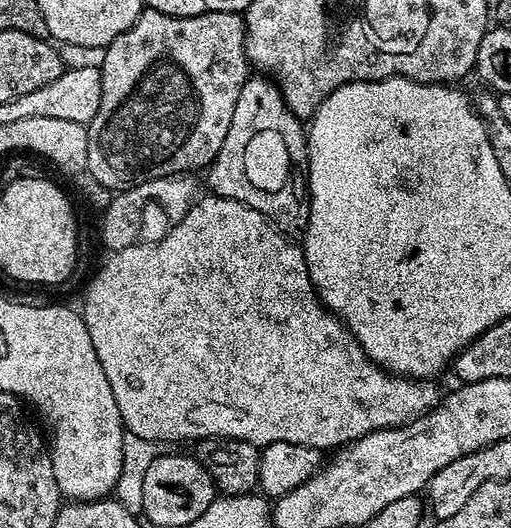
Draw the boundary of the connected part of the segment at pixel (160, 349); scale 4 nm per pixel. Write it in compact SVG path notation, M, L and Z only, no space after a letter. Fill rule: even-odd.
M207 196L204 201L203 198L196 200L191 210L181 220L174 222L170 226L171 230L160 241L152 245L136 243L114 250L108 256L111 258L96 271L95 278L87 285L81 316L89 331L89 339L93 339L93 351L97 351L101 367L105 367L109 387L113 387L113 399L117 399L117 411L126 432L140 436L141 439L166 443L198 443L205 437L218 437L248 441L260 447L273 443L293 443L308 445L320 451L331 451L374 429L402 425L439 404L441 393L435 383L427 379L396 377L394 373L388 373L370 361L354 337L348 335L347 326L334 313L323 308L323 302L319 300L319 294L309 279L303 250L296 242L295 245L291 242L294 240L290 236L284 235L262 213L250 209L241 201L234 201L231 197ZM335 337L344 337L343 345Z

